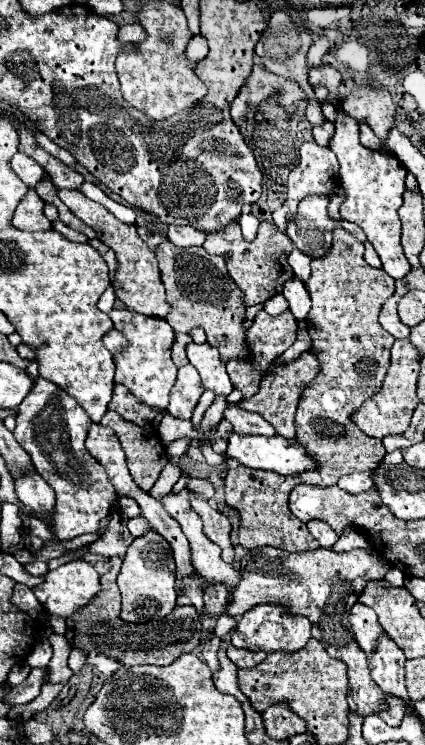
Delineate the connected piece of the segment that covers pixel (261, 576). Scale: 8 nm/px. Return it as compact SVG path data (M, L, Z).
M272 546L256 548L242 560L246 560L246 568L242 568L242 580L230 596L228 612L232 616L242 616L258 604L282 604L288 614L306 616L312 622L312 638L320 640L330 656L342 660L348 666L348 704L352 712L362 716L388 714L386 722L390 726L400 726L400 720L404 718L407 709L406 704L384 694L370 678L368 658L358 648L348 624L348 612L352 604L358 602L358 592L362 592L368 582L382 580L390 568L388 562L372 550L334 552L318 548L314 552L292 554Z

